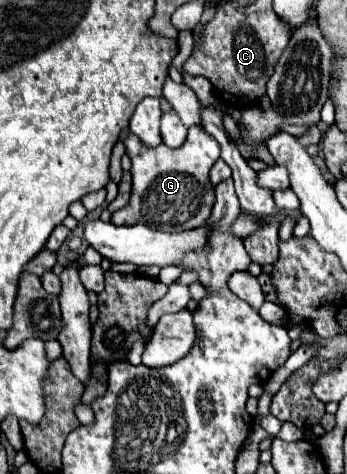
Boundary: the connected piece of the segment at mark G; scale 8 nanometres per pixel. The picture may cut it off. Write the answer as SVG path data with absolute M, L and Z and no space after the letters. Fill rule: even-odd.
M191 127L187 141L179 149L159 145L157 149L143 149L135 135L127 135L125 151L131 159L133 189L127 207L115 211L111 221L115 225L151 225L151 229L167 229L167 233L179 233L197 229L211 213L215 191L209 181L209 169L219 159L219 143L201 127Z

